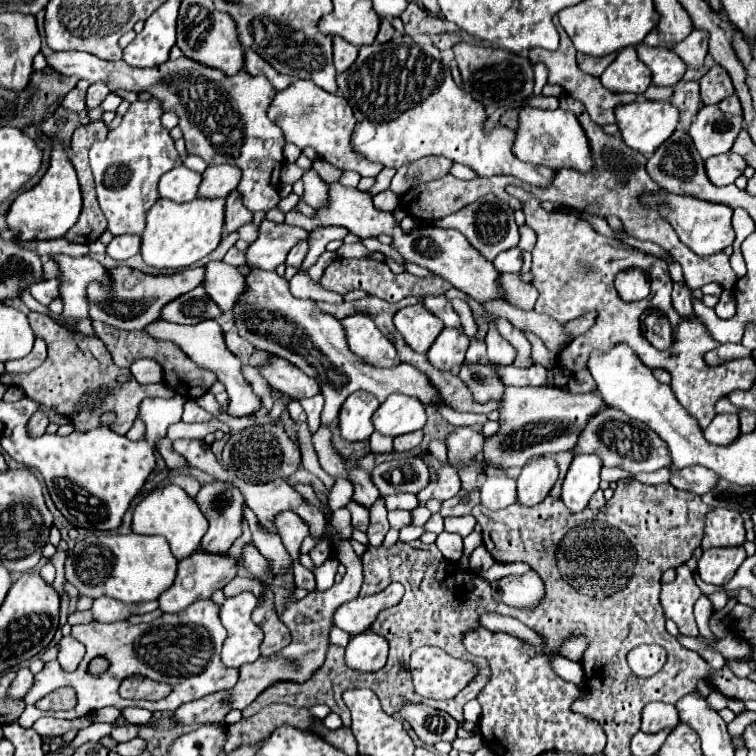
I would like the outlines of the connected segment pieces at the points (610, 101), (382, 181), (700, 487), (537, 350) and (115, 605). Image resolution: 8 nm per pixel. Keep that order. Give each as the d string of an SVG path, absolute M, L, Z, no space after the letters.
M562 27L558 29L558 33L560 33L560 47L558 47L556 51L532 49L530 55L528 55L530 61L532 61L532 63L538 63L538 61L546 63L546 67L548 67L548 71L550 71L550 75L548 75L548 83L552 83L552 85L560 85L570 97L582 101L594 123L598 123L598 125L616 123L614 107L616 107L618 103L630 103L630 101L634 101L636 95L632 95L632 93L612 93L612 91L608 91L608 89L602 87L602 83L600 83L598 77L584 75L584 71L580 71L580 67L578 67L578 63L576 63L576 49L572 47L572 41L568 39L568 33L566 33Z
M383 169L382 173L376 177L376 183L374 183L374 187L370 189L370 195L376 195L376 193L380 193L380 191L388 189L390 180L392 180L392 177L394 177L395 173L395 169Z
M694 465L694 467L684 467L680 471L672 471L670 483L676 489L704 495L706 491L712 491L712 485L716 485L716 479L718 479L718 475L714 471L708 471L706 467Z
M524 331L524 335L526 335L528 341L532 343L532 357L534 357L536 363L540 363L540 365L544 365L544 367L556 365L556 355L546 349L546 345L544 345L542 339L538 339L532 331Z
M100 597L94 601L92 605L92 617L94 621L100 623L114 623L114 621L126 621L130 615L142 615L148 611L154 611L158 607L158 601L148 601L148 603L134 603L134 605L126 605L120 603L116 599L108 599L108 597Z

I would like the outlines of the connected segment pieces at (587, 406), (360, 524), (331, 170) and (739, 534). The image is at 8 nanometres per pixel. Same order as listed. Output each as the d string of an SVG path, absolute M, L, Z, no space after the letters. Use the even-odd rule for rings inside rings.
M507 386L500 411L500 431L486 439L484 443L484 459L498 467L520 467L530 457L540 457L546 453L560 453L568 451L576 445L580 431L584 429L588 417L592 417L604 401L600 395L586 393L574 395L564 393L554 387L515 387Z
M354 499L346 505L346 509L350 511L350 515L352 515L352 525L356 527L356 529L360 529L360 531L366 531L368 529L368 509L366 507L360 507L360 503L356 503Z
M316 159L316 161L314 161L314 165L312 165L312 169L316 169L316 173L318 173L318 175L322 175L322 179L324 179L324 181L328 181L328 183L338 181L338 179L340 179L340 175L342 175L342 171L340 171L340 169L336 169L334 165L326 163L324 159Z
M712 509L706 517L702 549L712 547L740 547L744 545L744 525L738 511L732 509Z

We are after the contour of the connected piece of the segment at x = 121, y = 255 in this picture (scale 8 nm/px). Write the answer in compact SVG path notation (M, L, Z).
M120 235L106 245L106 255L116 261L126 261L140 251L140 235Z

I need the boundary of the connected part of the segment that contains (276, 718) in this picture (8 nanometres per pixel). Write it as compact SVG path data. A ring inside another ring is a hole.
M286 703L268 705L250 719L242 719L230 725L224 751L234 751L234 747L240 747L244 743L258 743L262 737L268 735L268 731L274 731L274 727L278 727L280 723L294 725L298 729L310 729L312 715L304 707L292 707Z

